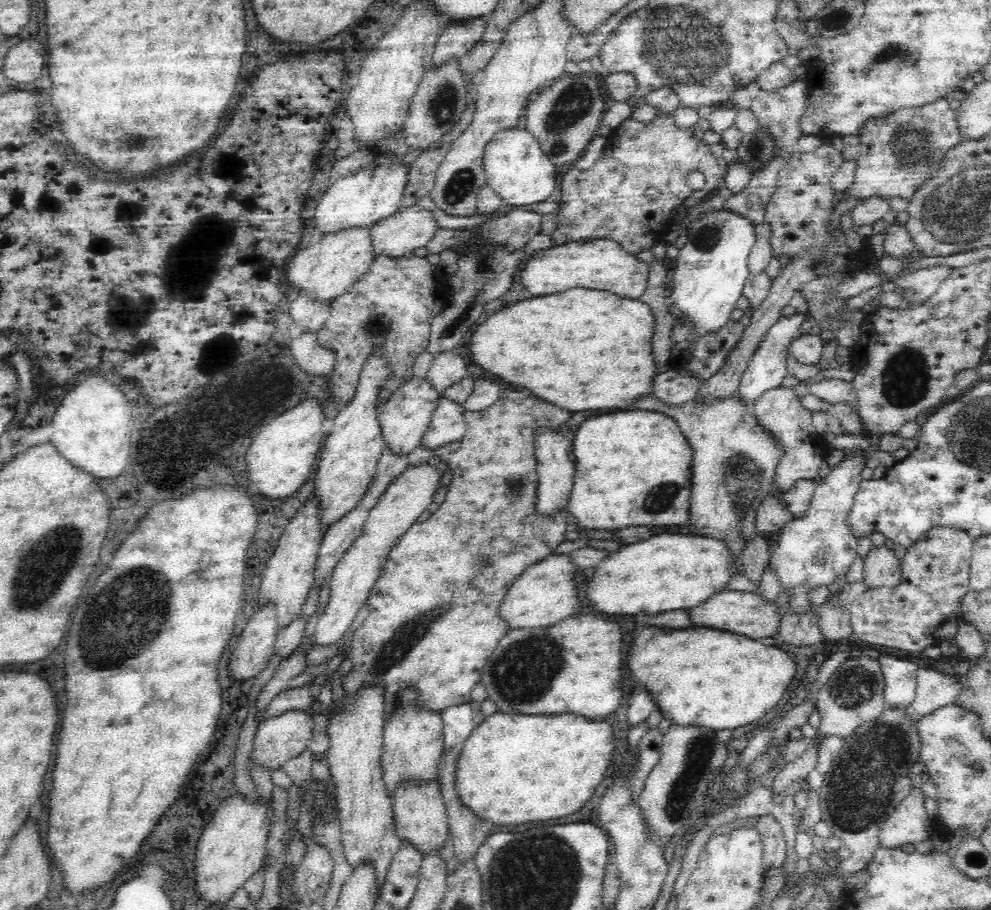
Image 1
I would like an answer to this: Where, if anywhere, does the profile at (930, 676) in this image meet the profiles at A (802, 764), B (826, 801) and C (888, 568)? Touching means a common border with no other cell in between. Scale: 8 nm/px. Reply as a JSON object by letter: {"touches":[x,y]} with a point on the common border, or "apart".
{"A":"apart","B":{"touches":[907,717]},"C":"apart"}

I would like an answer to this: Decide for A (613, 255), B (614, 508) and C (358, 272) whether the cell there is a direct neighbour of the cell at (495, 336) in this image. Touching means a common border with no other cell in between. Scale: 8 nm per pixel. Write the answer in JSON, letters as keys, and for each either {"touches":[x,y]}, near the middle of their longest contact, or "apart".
{"A":{"touches":[587,289]},"B":{"touches":[614,409]},"C":"apart"}

